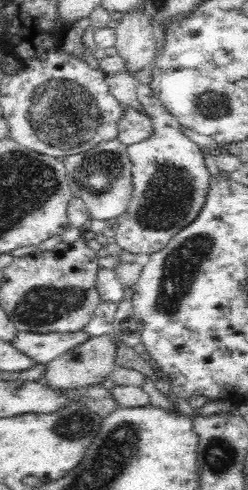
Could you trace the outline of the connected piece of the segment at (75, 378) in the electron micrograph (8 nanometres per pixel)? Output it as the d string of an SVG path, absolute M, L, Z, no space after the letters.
M110 334L90 336L85 343L73 347L57 356L53 361L46 363L46 372L43 377L45 383L55 390L78 390L99 385L108 379L108 375L116 366L115 339Z

